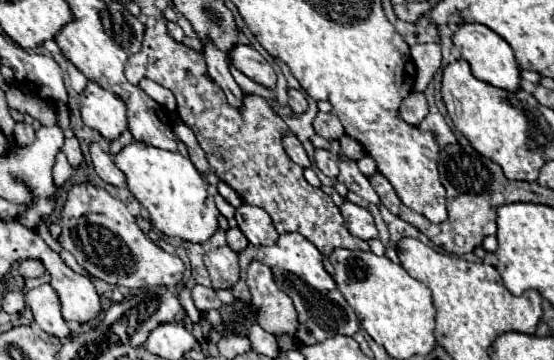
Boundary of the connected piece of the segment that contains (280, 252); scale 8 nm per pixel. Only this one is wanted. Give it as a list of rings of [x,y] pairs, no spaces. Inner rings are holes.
[[[298,232],[278,236],[278,240],[272,246],[248,244],[240,252],[240,270],[242,270],[240,280],[230,290],[232,290],[234,298],[240,298],[244,302],[246,308],[244,308],[242,316],[246,320],[252,320],[252,316],[254,316],[254,308],[250,304],[250,292],[246,288],[246,268],[252,260],[262,260],[264,264],[268,264],[272,268],[276,284],[294,300],[294,306],[298,310],[298,320],[300,320],[296,338],[302,344],[318,344],[336,334],[354,336],[354,332],[358,330],[358,318],[356,318],[354,310],[350,308],[346,298],[336,288],[336,282],[332,280],[332,276],[324,270],[324,266],[322,266],[324,256],[318,252],[318,248],[310,240],[306,240]]]

